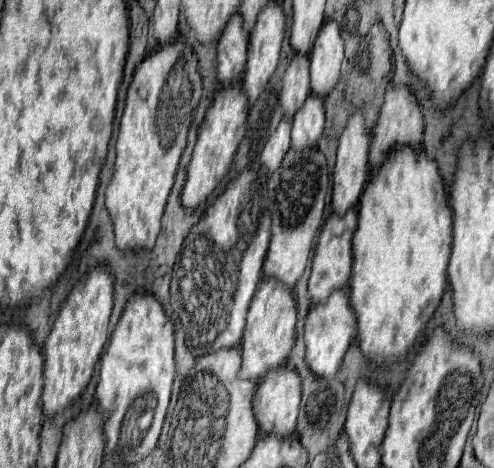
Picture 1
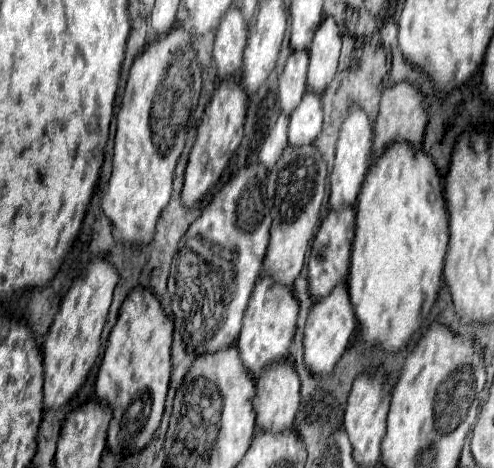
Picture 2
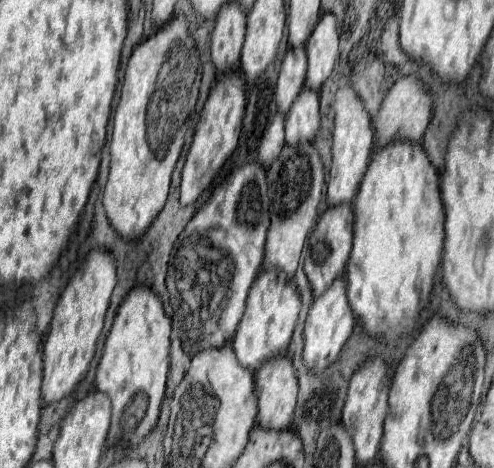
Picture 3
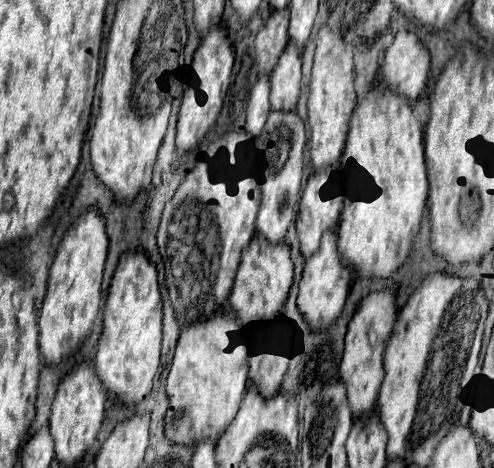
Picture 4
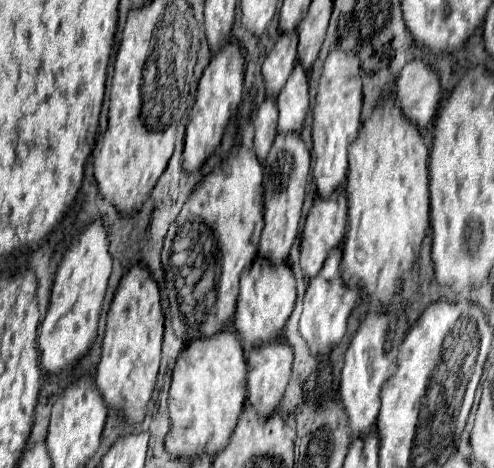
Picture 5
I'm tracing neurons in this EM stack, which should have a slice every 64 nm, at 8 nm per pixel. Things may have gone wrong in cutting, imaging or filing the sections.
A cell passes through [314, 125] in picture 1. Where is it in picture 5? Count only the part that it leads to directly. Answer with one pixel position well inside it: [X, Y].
[293, 100]

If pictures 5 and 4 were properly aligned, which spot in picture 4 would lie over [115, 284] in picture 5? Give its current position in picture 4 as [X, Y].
[111, 264]

